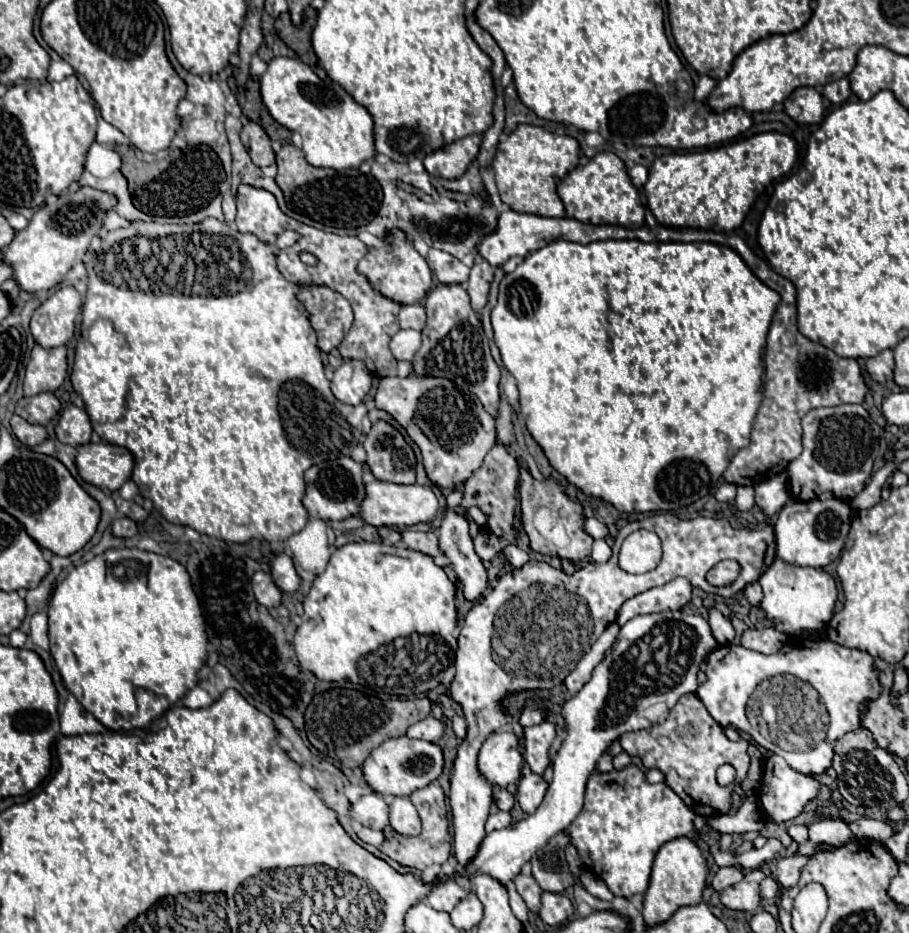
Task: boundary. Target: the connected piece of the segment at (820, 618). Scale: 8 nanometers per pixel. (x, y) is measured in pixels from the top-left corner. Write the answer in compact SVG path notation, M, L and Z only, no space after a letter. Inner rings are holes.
M776 557L774 563L764 571L764 575L758 581L764 591L764 599L760 607L778 631L792 635L804 629L808 631L822 629L834 615L834 605L838 599L836 581L832 579L832 575L828 575L822 569L798 567Z

